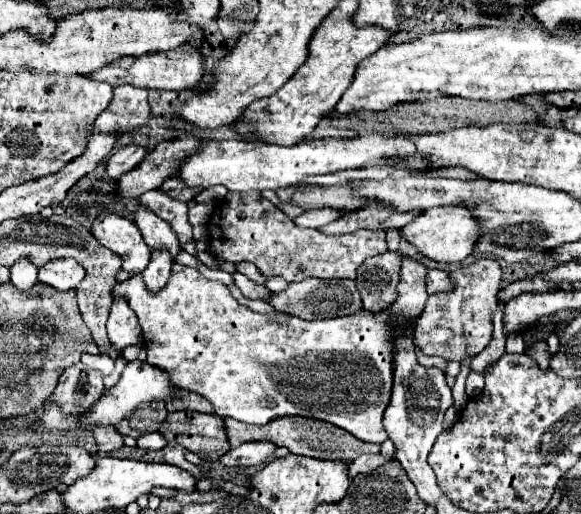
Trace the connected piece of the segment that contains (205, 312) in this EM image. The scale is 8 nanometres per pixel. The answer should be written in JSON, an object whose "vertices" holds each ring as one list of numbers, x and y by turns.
{"vertices":[[185,267,183,271,179,273,173,273,169,283,165,285,165,289,161,289,159,293,147,293,147,287,143,285,143,279,141,277,131,277,123,283,117,283,115,289,113,289,113,295,119,297,119,293,123,293,123,297,127,297,131,309,137,313,139,317,139,323,141,323,141,329,143,329,143,345,147,349,147,363,153,365,153,367,159,367,163,369,171,381,175,385,179,385,181,389,185,391,193,391,201,397,205,397,211,405,213,405,213,413,219,415,219,417,233,417,237,421,243,421,243,423,249,423,249,425,267,425,269,421,273,419,279,419,279,417,311,417,311,419,323,419,327,423,333,423,345,431,349,431,351,435,355,435,357,439,361,441,369,441,369,443,383,443,387,439,387,431,383,427,383,411,387,409,389,405,389,399,391,399,391,387,389,383,393,385,393,339,395,339,395,327,393,327,393,321,391,317,381,311,381,313,371,313,371,311,357,311,353,315,347,315,347,317,335,317,335,319,321,319,321,321,303,321,299,317,291,317,287,313,277,313,275,317,269,317,269,315,263,315,263,313,255,313,243,305,239,305,229,289,219,283,219,281,209,281,205,279,195,267]]}

